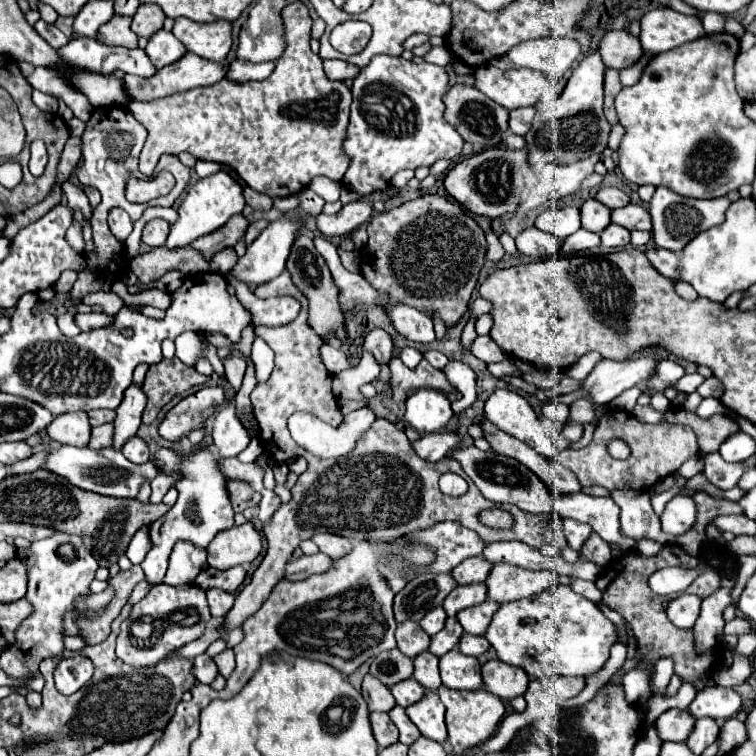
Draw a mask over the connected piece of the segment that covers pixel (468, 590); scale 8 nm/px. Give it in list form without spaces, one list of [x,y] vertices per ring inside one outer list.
[[[475,583],[475,585],[457,585],[447,599],[443,601],[443,609],[449,617],[455,617],[461,609],[473,607],[477,603],[483,603],[487,599],[487,591],[483,583]]]

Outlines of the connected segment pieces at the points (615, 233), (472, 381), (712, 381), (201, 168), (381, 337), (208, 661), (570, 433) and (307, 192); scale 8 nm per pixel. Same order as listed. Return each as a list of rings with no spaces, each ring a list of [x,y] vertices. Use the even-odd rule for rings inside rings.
[[[611,223],[603,233],[601,233],[601,245],[603,247],[625,247],[629,245],[629,231],[621,225]]]
[[[449,361],[443,371],[445,371],[447,379],[457,389],[463,389],[463,397],[459,399],[461,411],[471,407],[477,401],[477,375],[475,375],[475,371],[463,361]]]
[[[709,377],[709,379],[705,379],[705,381],[697,387],[697,393],[699,393],[701,397],[715,397],[715,399],[719,399],[719,397],[723,395],[723,385],[721,385],[719,379]]]
[[[199,159],[197,165],[195,165],[195,171],[197,171],[199,177],[209,177],[209,175],[221,171],[221,167],[219,167],[219,163],[209,163],[209,161],[201,161]]]
[[[373,329],[367,337],[365,337],[365,347],[375,355],[377,363],[389,363],[391,359],[391,351],[393,351],[393,341],[391,335],[385,329]]]
[[[203,653],[203,655],[197,655],[193,661],[193,675],[197,681],[209,685],[219,675],[219,669],[217,669],[215,661],[207,653]]]
[[[565,425],[563,431],[561,431],[561,437],[567,439],[567,441],[579,441],[583,435],[583,427],[581,425]]]
[[[309,187],[299,193],[299,211],[309,217],[315,219],[321,213],[323,205],[325,205],[325,201],[317,193],[313,193]]]

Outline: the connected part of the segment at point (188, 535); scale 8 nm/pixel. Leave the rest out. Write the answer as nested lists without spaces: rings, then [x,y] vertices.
[[[193,447],[189,453],[177,453],[175,449],[157,449],[155,463],[163,473],[181,471],[181,477],[175,481],[175,489],[179,491],[177,503],[163,515],[163,523],[159,535],[151,535],[153,547],[147,557],[141,561],[141,567],[147,575],[149,583],[161,583],[167,571],[169,553],[175,541],[185,539],[199,547],[207,547],[219,531],[231,529],[233,521],[233,507],[229,501],[227,491],[227,477],[223,475],[217,457],[211,453],[209,447]]]

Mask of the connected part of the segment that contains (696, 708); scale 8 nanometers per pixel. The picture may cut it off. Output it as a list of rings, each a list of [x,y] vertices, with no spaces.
[[[709,685],[697,693],[687,711],[695,717],[711,717],[711,719],[729,719],[741,709],[741,697],[731,687]]]

